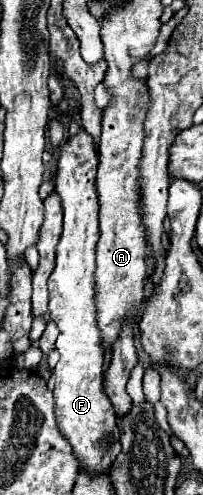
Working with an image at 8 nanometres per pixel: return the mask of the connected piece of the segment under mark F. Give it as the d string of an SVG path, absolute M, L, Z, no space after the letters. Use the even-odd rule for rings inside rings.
M80 131L76 137L66 139L60 145L60 159L56 171L56 193L60 195L62 209L64 209L64 231L60 243L56 247L56 267L48 277L48 291L50 291L50 319L58 325L60 335L56 341L56 349L60 351L60 361L56 363L54 377L54 409L58 415L58 427L70 441L74 455L88 473L104 473L112 465L118 455L118 427L116 427L116 413L110 405L102 389L102 345L100 333L96 325L96 301L94 301L94 269L96 269L96 241L100 237L98 231L98 195L96 195L96 171L98 171L98 155L94 151L94 141L86 131Z

